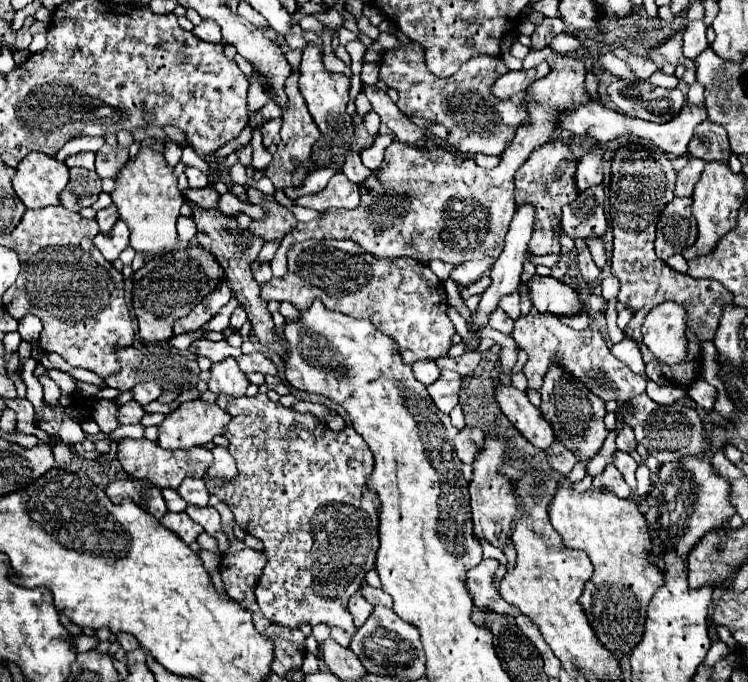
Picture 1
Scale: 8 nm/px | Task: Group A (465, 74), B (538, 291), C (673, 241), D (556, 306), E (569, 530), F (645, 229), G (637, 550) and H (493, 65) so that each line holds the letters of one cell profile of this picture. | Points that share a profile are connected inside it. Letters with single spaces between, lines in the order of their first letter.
A H
B D
C
E G
F

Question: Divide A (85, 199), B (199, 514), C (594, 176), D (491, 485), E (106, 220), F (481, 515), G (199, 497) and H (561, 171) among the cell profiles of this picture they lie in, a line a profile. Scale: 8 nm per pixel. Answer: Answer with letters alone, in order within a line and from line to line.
A
B
C
D F
E
G
H

